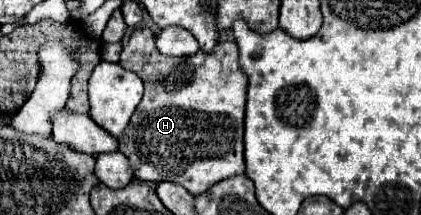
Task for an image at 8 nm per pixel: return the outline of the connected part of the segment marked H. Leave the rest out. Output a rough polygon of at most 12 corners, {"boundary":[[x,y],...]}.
{"boundary":[[135,29],[145,97],[119,137],[141,181],[199,195],[245,173],[239,47],[167,57]]}

